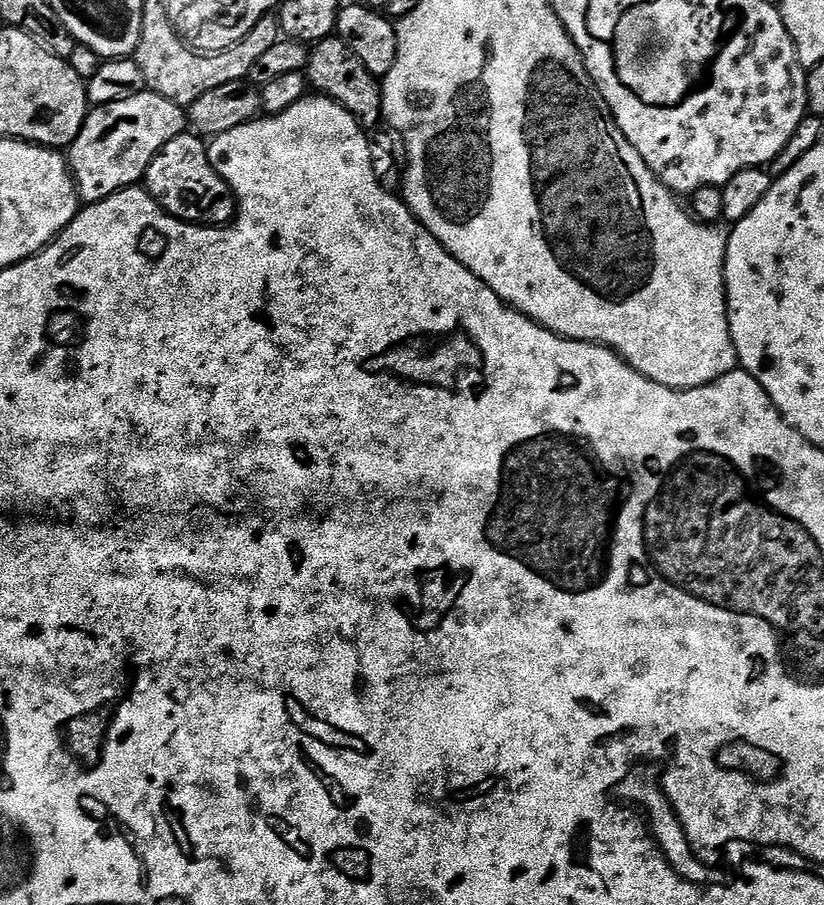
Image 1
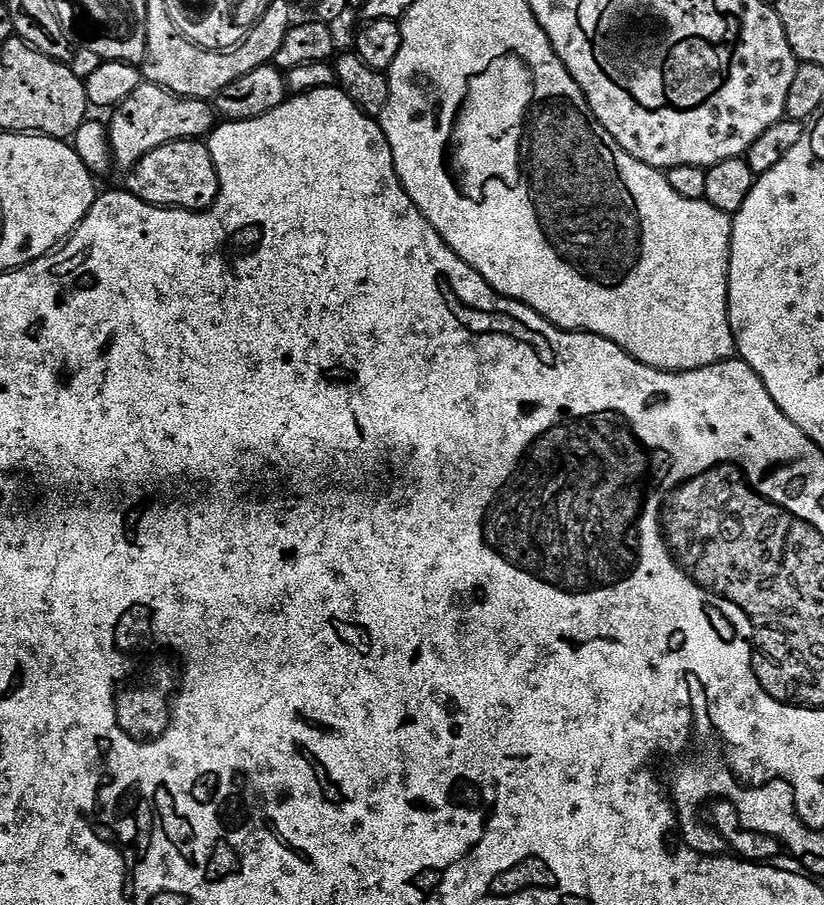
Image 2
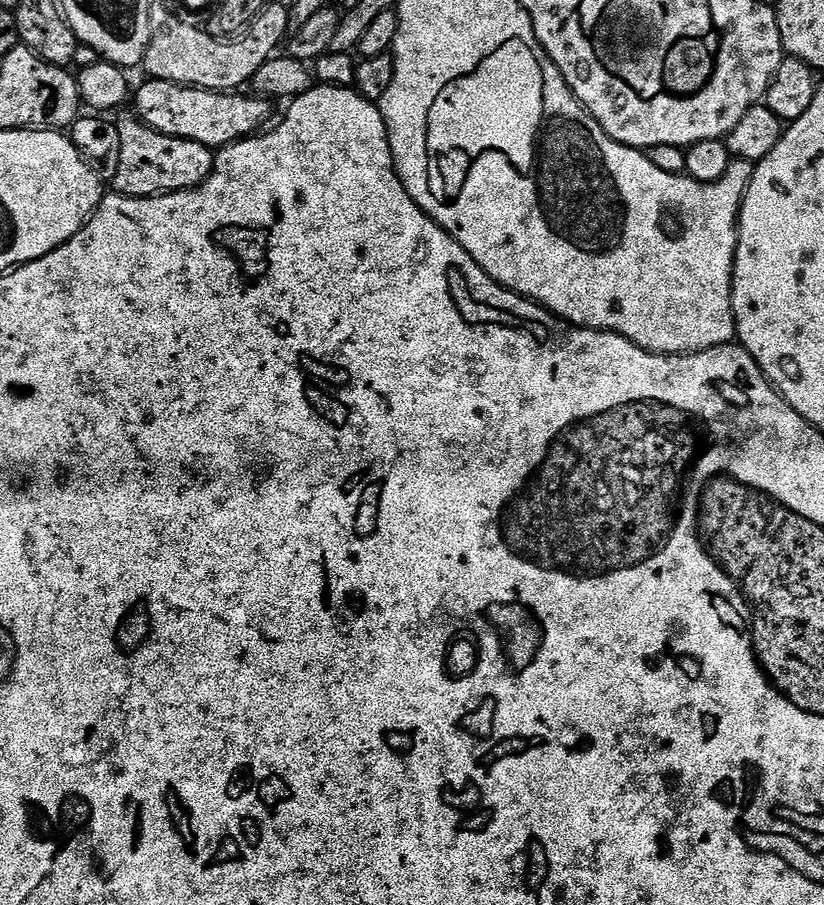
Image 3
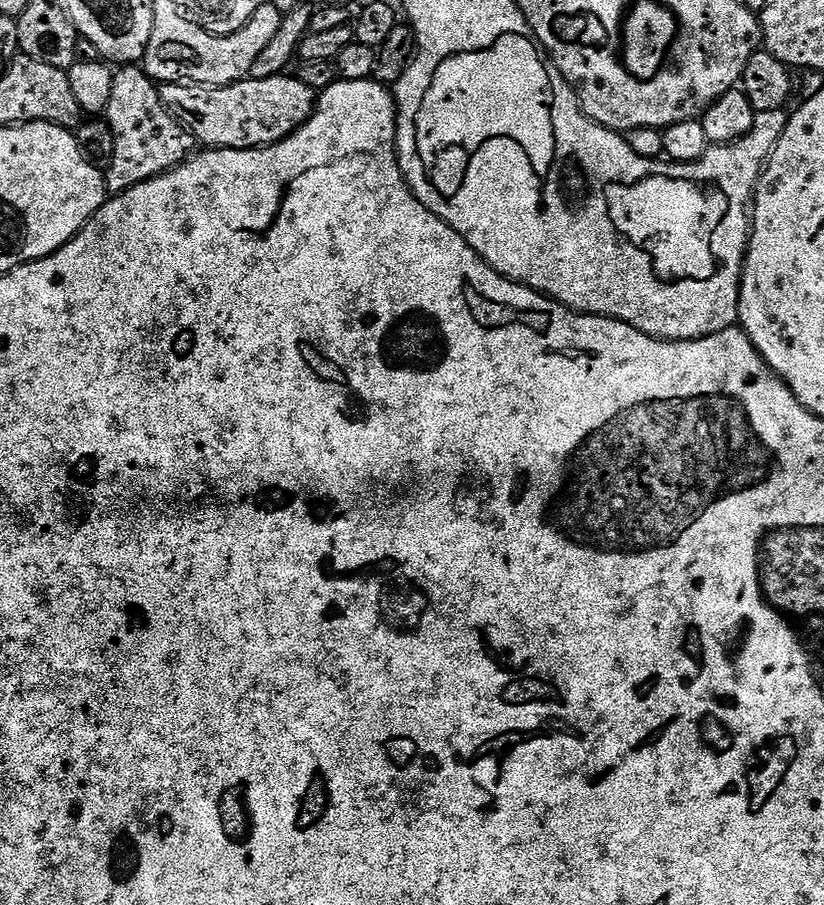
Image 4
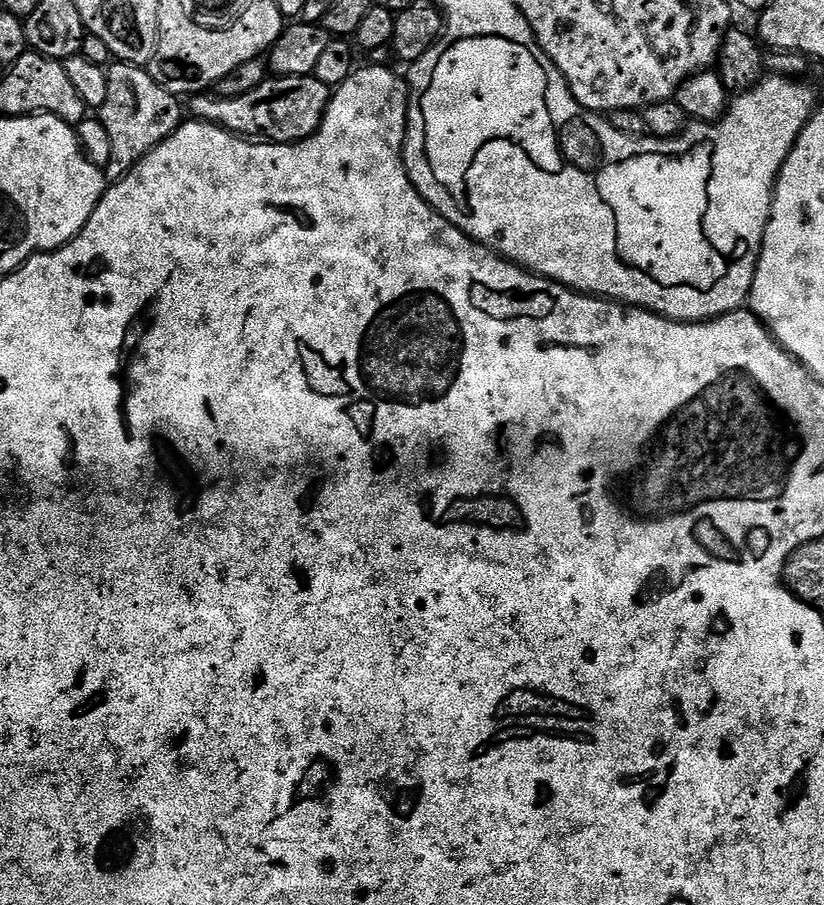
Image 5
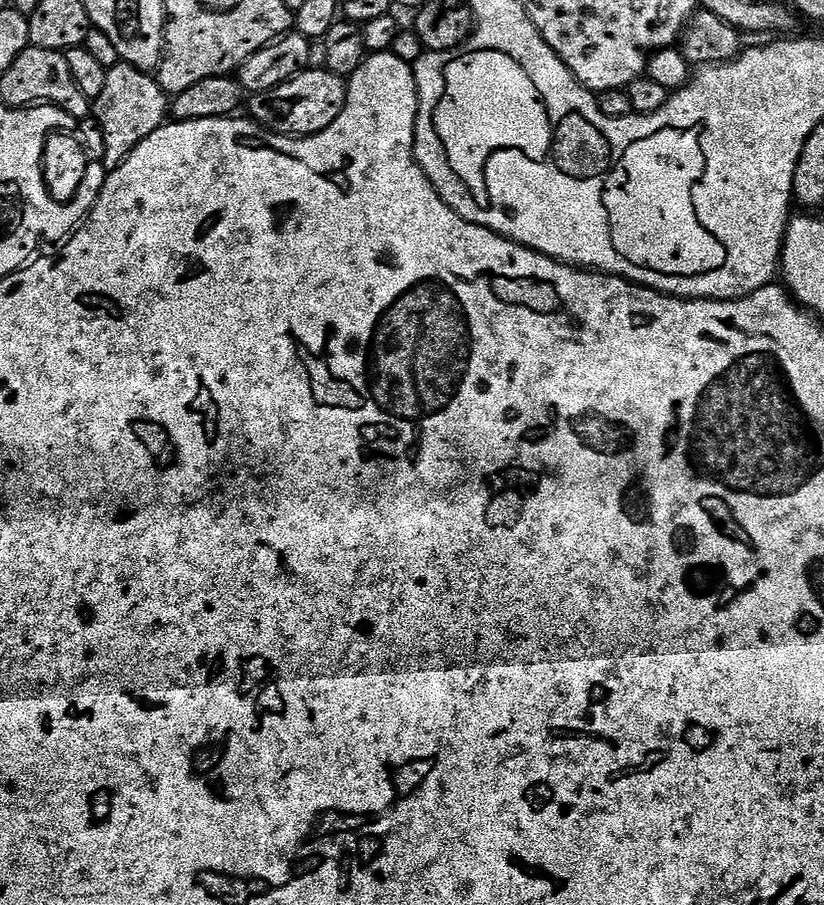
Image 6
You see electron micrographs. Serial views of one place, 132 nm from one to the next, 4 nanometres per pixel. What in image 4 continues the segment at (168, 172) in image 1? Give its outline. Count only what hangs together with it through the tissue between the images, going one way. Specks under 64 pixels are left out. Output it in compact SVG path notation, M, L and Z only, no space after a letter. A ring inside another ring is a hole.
M124 66L116 72L106 123L114 138L113 158L106 164L108 190L112 194L130 190L183 164L198 144L196 137L162 102L157 81L149 78L140 66Z

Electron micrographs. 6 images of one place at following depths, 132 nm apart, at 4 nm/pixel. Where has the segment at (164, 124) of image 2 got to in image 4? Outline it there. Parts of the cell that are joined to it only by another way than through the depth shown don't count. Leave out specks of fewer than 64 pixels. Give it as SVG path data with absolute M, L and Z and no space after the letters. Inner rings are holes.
M292 74L253 80L245 78L224 88L206 88L198 84L160 84L162 102L172 115L196 137L205 149L209 148L267 148L276 144L298 129L311 118L316 110L317 89L306 86Z

